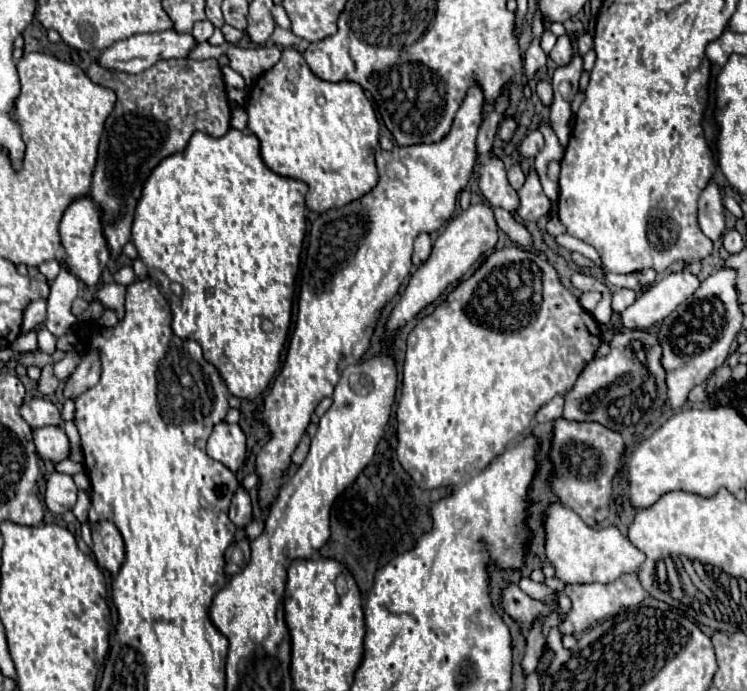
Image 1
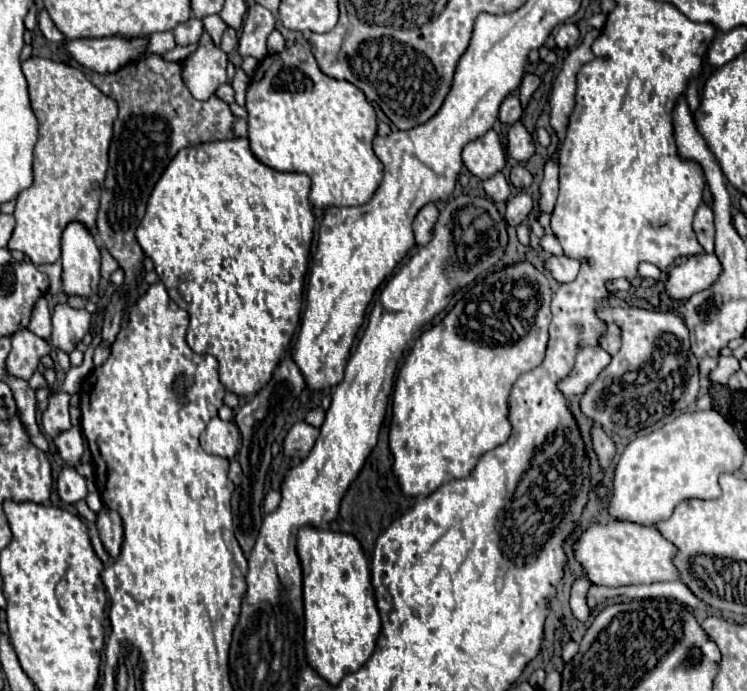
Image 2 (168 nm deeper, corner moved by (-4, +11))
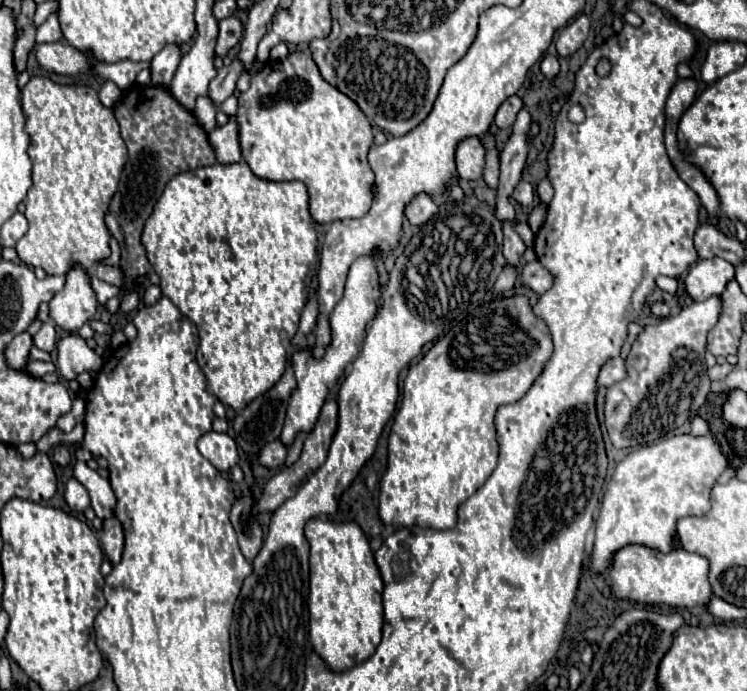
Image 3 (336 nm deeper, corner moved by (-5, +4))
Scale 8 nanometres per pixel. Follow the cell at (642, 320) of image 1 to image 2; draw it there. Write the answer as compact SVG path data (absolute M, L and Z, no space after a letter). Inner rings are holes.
M706 252L696 254L670 268L664 290L672 300L686 300L692 294L712 286L718 276L720 276L718 258Z

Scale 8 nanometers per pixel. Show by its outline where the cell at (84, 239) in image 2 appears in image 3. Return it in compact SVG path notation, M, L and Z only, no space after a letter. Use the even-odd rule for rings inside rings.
M73 267L67 273L65 287L49 301L49 317L65 333L77 333L81 325L95 317L97 307L99 303L87 273L81 267Z

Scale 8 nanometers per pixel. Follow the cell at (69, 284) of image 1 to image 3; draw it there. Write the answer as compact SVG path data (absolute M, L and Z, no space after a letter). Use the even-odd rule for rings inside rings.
M67 333L57 343L57 351L59 351L57 367L67 381L75 379L83 371L99 371L103 367L103 357L89 349L87 343L75 333Z

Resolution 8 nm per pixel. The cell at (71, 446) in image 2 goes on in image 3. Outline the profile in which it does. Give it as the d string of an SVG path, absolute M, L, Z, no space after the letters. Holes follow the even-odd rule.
M77 461L73 465L75 479L89 491L91 495L91 507L101 519L109 519L115 513L115 493L111 491L111 485L107 479L103 479L97 471L89 469L83 461Z

